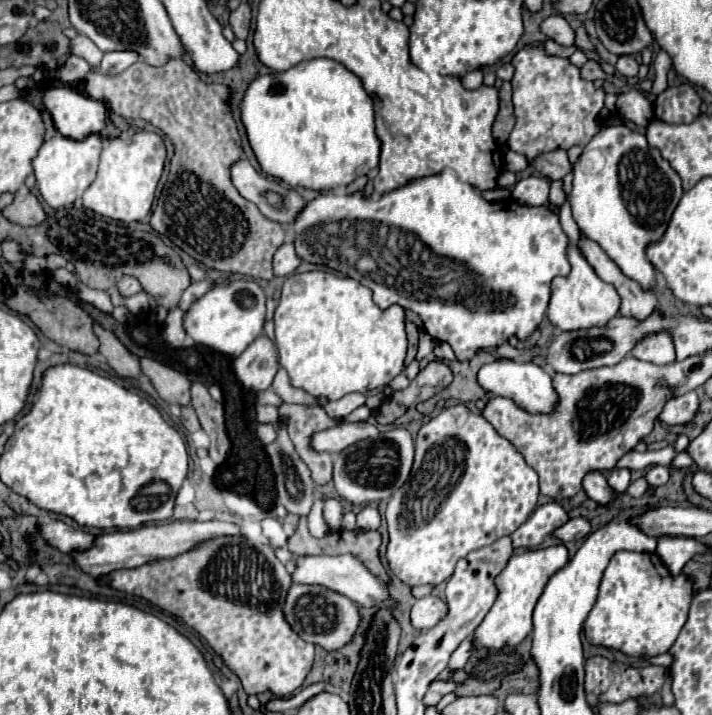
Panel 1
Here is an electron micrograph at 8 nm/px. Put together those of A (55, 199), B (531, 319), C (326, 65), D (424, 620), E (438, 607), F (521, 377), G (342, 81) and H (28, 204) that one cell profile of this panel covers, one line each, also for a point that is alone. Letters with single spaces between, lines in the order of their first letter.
A
B
C G
D E
F
H

